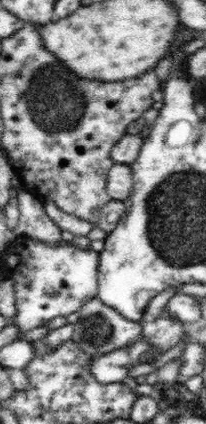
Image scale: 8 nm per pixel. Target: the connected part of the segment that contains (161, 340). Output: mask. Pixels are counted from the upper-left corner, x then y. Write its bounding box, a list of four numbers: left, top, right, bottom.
[139,315,183,353]

